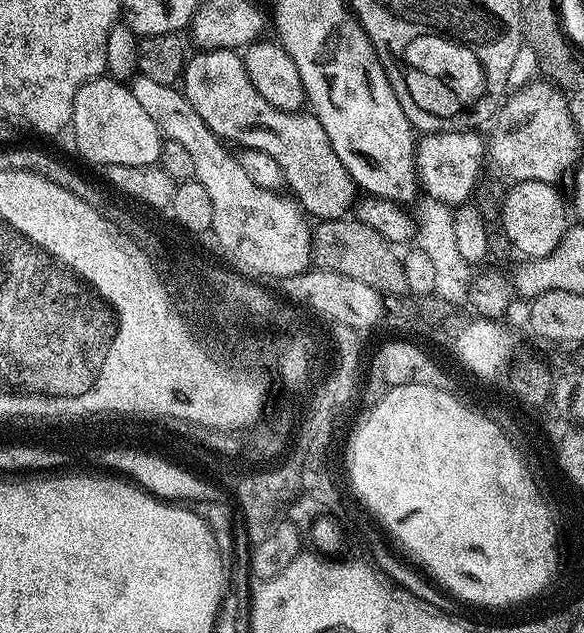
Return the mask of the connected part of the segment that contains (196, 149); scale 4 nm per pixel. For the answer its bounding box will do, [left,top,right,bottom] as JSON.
[129,76,311,279]

